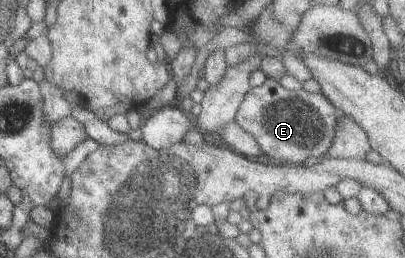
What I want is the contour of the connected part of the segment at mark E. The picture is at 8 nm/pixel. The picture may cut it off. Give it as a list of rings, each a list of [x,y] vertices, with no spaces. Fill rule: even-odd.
[[[266,79],[260,86],[250,88],[244,94],[233,122],[254,138],[264,160],[277,163],[303,163],[309,157],[319,160],[322,154],[328,150],[328,146],[332,142],[337,114],[338,112],[332,107],[332,104],[321,93],[310,94],[302,88],[286,90],[274,79]]]

